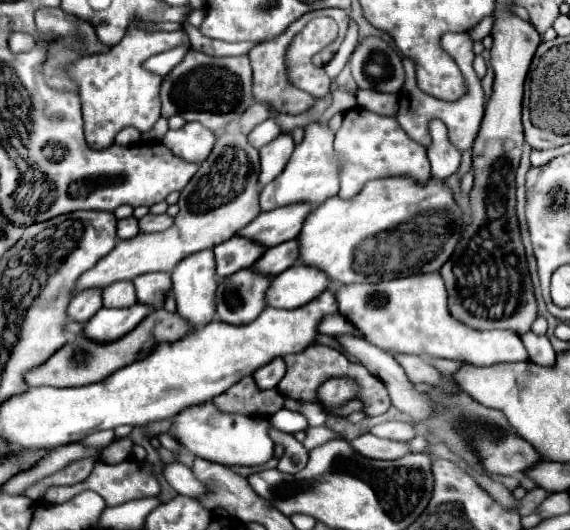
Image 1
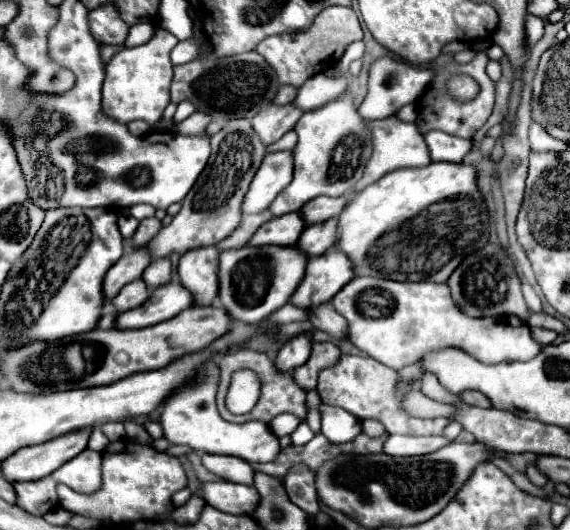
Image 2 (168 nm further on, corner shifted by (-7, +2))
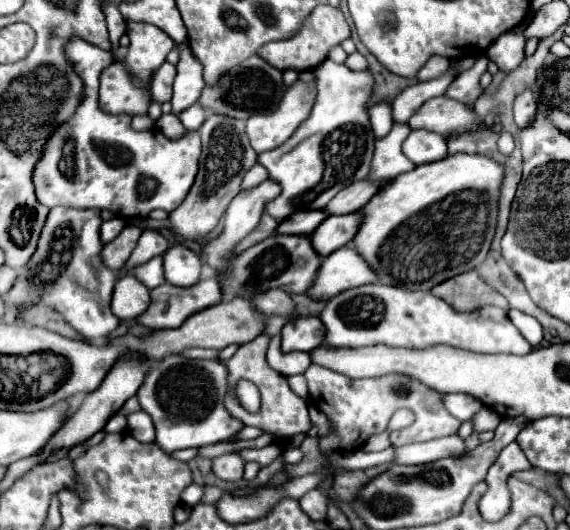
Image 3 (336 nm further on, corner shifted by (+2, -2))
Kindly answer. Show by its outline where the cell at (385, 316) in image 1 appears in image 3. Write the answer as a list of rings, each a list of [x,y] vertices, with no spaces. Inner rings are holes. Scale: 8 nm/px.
[[[366,284],[346,290],[332,300],[320,314],[326,326],[326,342],[336,348],[360,346],[396,346],[396,348],[428,348],[448,344],[454,348],[480,354],[528,354],[532,346],[514,328],[504,308],[478,308],[476,312],[456,312],[444,300],[430,292],[410,292],[406,288]]]

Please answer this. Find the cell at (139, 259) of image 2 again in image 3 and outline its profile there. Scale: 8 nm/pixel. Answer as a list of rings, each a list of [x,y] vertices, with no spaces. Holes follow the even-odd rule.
[[[144,230],[142,236],[140,236],[140,240],[138,240],[138,244],[136,244],[136,248],[134,248],[134,252],[132,252],[132,256],[126,262],[128,272],[132,272],[134,266],[144,264],[152,256],[164,254],[168,250],[168,246],[170,246],[168,240],[160,232],[156,232],[156,230]]]

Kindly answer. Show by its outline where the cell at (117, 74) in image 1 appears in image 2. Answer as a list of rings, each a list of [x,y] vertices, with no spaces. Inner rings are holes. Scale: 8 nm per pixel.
[[[157,28],[155,36],[147,44],[123,48],[107,62],[105,80],[101,88],[101,106],[105,116],[123,124],[129,124],[133,120],[145,120],[153,128],[159,124],[163,110],[171,102],[169,86],[173,78],[173,66],[169,60],[169,52],[177,46],[177,42],[177,36],[163,28]]]

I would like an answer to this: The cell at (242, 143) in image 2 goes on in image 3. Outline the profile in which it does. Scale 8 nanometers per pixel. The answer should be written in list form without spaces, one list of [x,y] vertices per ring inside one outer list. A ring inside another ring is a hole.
[[[212,114],[200,126],[200,136],[202,136],[202,156],[196,182],[190,188],[186,200],[170,214],[172,232],[190,240],[204,238],[218,224],[232,198],[240,192],[240,182],[244,174],[256,164],[256,152],[248,144],[242,120]]]

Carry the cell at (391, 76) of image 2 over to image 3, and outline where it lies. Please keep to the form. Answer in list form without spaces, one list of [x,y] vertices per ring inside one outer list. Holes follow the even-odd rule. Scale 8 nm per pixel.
[[[380,102],[372,108],[368,108],[368,114],[370,114],[370,124],[372,124],[372,130],[374,130],[374,136],[384,138],[392,128],[392,108],[390,108],[390,104]]]

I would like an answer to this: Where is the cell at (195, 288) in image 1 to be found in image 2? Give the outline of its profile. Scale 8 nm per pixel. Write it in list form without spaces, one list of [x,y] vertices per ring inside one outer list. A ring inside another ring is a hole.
[[[207,246],[189,250],[179,260],[181,284],[193,292],[195,306],[211,306],[217,296],[217,256],[219,250]]]

